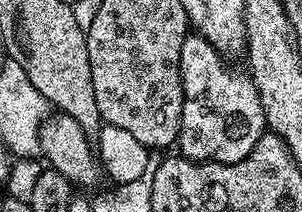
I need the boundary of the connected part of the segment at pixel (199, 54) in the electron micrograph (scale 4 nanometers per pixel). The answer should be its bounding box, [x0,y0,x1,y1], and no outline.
[176,32,267,164]

